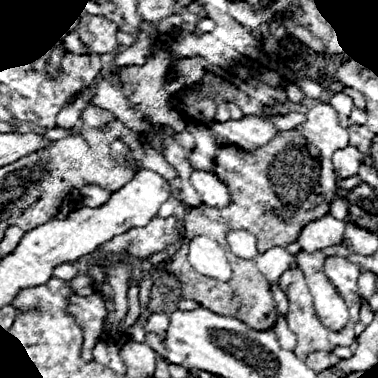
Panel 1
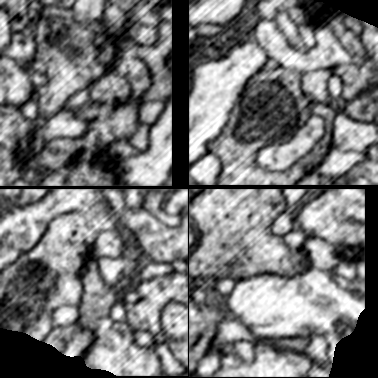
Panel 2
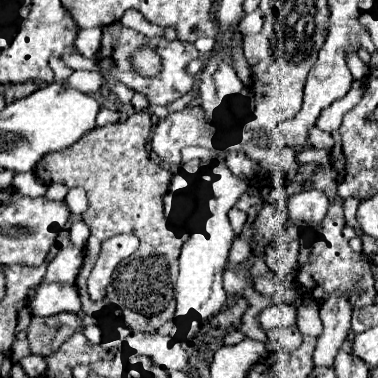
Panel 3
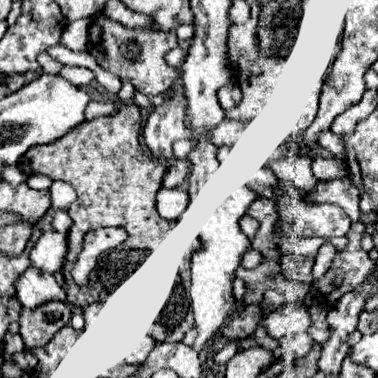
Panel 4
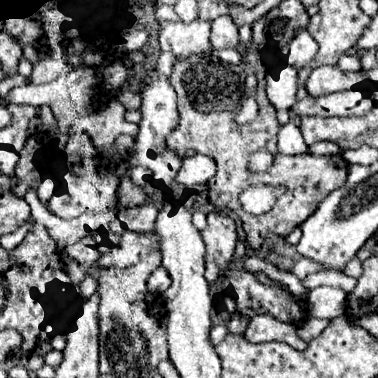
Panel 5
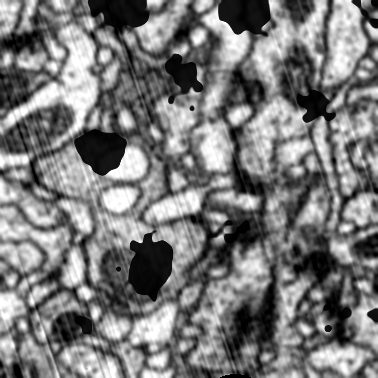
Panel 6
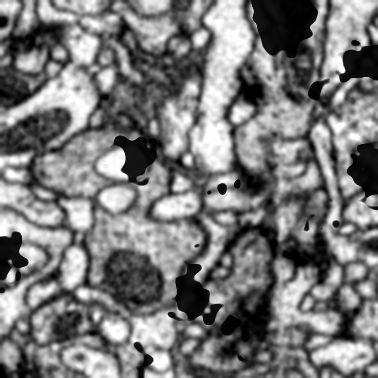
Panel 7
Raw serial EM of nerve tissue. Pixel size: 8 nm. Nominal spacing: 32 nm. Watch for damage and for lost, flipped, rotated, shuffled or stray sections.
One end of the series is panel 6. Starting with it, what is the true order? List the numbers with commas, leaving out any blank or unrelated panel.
6, 7, 1, 5, 4, 3, 2

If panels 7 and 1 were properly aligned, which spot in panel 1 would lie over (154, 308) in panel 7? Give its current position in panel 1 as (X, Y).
(305, 144)

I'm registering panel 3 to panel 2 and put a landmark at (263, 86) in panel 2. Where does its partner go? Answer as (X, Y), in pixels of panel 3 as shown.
(159, 309)

